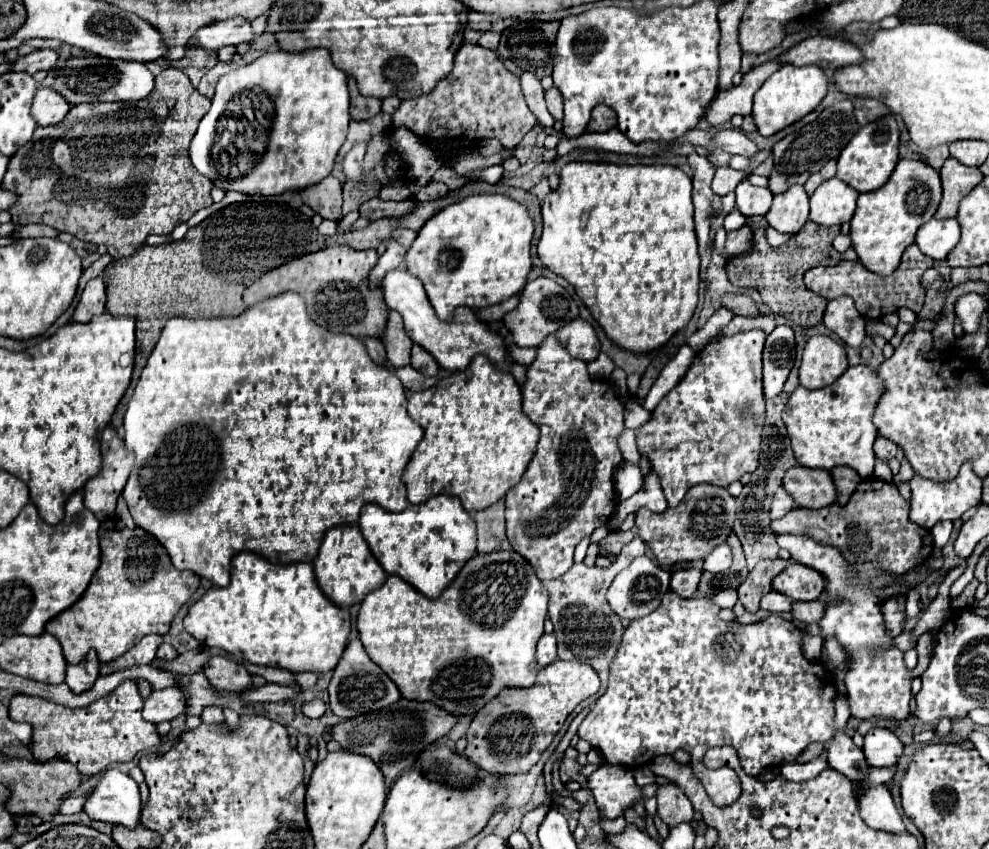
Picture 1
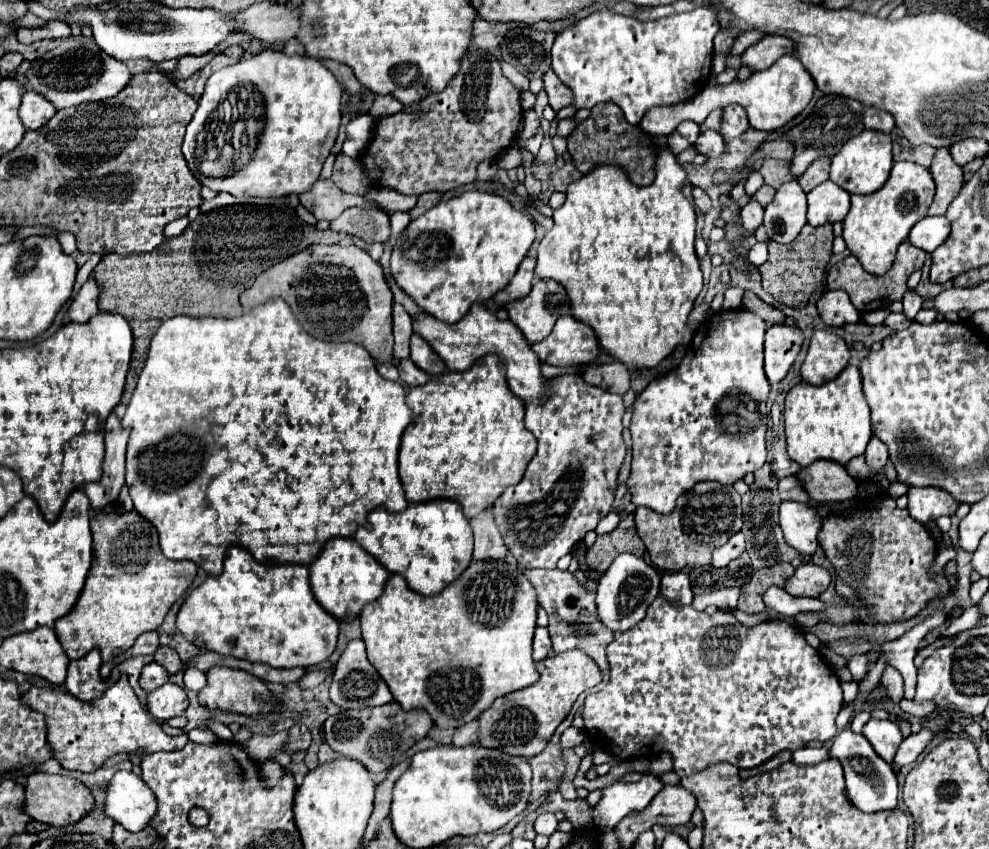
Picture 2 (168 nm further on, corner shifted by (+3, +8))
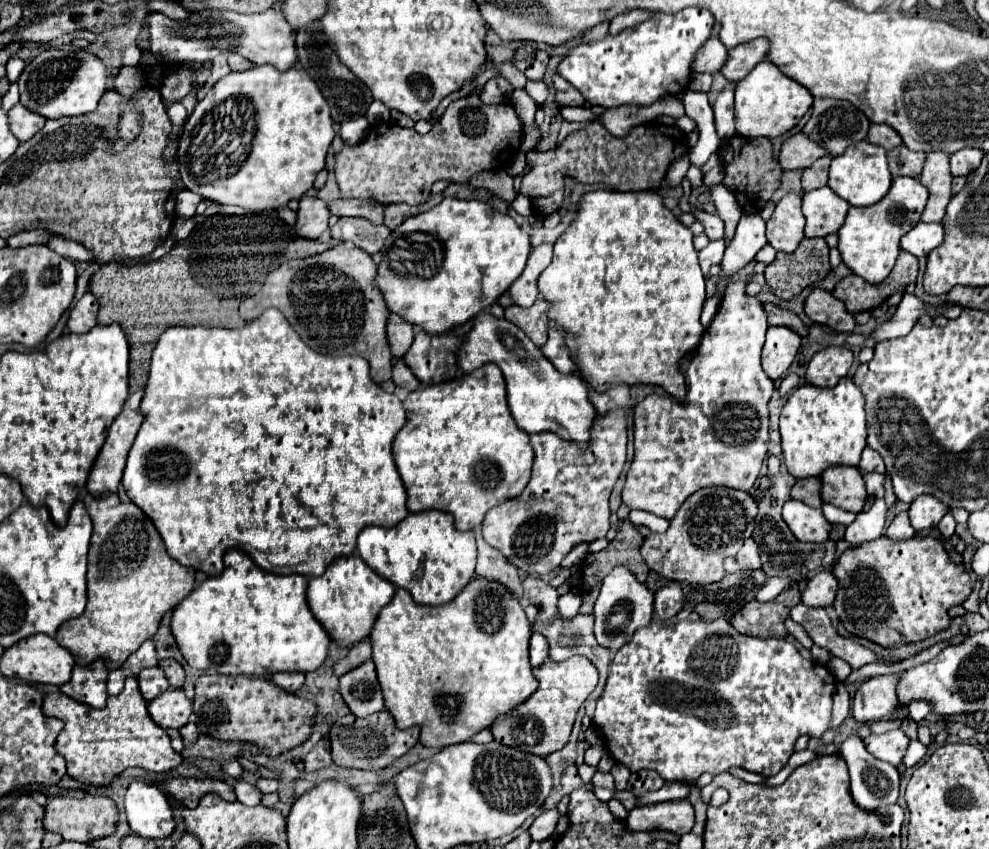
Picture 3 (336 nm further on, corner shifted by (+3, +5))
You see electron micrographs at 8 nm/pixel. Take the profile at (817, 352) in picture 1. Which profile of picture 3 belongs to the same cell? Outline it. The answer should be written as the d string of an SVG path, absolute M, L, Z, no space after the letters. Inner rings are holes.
M823 347L813 355L807 365L807 383L815 387L835 387L841 377L847 375L853 363L853 353L847 347Z

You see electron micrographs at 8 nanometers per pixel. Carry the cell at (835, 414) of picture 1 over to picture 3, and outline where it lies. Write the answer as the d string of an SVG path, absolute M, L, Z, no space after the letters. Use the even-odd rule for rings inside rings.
M843 377L835 387L821 389L801 385L793 389L781 411L781 447L789 473L797 479L817 477L831 465L853 465L861 461L861 451L867 447L865 397L851 377Z

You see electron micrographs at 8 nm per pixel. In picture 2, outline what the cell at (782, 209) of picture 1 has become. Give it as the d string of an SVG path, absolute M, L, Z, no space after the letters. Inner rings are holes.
M785 182L773 202L765 208L765 230L767 236L775 242L789 244L797 238L801 228L807 224L807 198L799 182Z

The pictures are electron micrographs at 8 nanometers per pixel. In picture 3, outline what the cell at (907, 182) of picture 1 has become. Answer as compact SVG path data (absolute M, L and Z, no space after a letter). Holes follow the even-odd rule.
M895 177L889 193L871 207L849 207L847 219L839 229L839 245L843 263L867 283L881 283L893 269L901 251L901 237L911 231L927 205L929 189L913 177Z

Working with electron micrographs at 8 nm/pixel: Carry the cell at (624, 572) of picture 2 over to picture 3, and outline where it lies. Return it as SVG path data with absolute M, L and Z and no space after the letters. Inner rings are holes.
M623 565L615 567L603 579L601 593L595 601L593 615L595 615L595 637L599 645L617 651L621 645L625 645L631 639L631 635L639 627L647 625L653 619L653 591L645 583L637 581L631 569L625 569Z

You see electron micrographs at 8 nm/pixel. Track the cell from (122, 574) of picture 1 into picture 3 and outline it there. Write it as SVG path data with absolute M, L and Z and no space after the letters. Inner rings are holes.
M105 493L101 499L87 495L83 503L87 511L91 507L89 517L93 517L87 609L81 617L63 623L55 639L73 653L77 665L103 659L107 669L115 669L143 641L151 639L157 633L161 617L191 593L195 569L183 567L167 555L161 535L137 505L121 503L115 493Z

